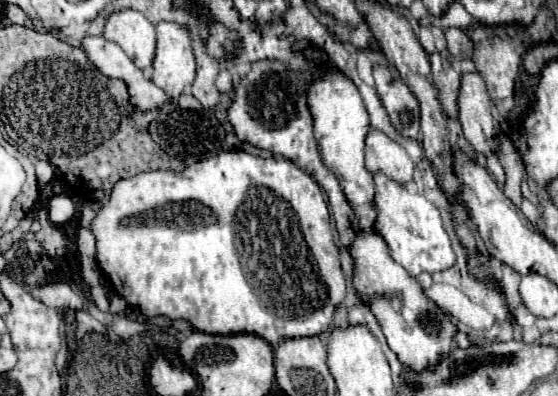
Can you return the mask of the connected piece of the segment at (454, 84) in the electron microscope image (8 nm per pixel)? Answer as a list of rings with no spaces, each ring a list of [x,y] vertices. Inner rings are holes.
[[[439,52],[429,54],[429,62],[431,62],[431,74],[433,74],[435,88],[439,90],[439,102],[451,118],[457,118],[457,94],[459,94],[461,72],[455,72],[451,62]]]

